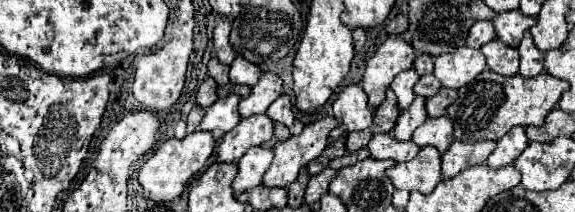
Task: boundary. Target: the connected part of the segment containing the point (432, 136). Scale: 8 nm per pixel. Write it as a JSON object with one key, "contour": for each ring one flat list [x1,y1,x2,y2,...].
{"contour":[[447,116,427,118,425,124,413,132,413,142,421,148,435,146,439,152,445,152,453,142,453,122]]}

